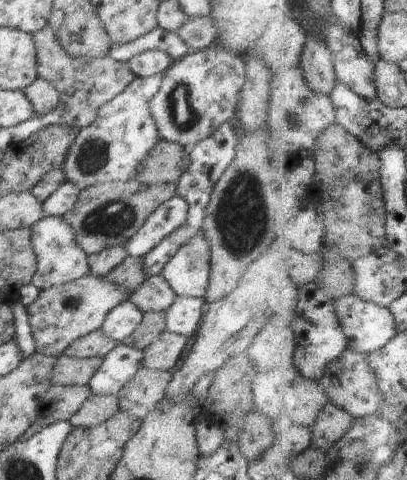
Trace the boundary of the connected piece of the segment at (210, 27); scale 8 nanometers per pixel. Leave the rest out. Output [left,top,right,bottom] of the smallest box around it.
[176,16,217,51]

